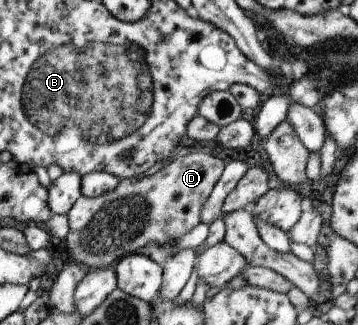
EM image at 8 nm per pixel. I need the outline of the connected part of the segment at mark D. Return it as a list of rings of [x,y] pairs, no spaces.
[[[189,153],[174,158],[151,176],[121,180],[121,184],[114,191],[100,197],[89,198],[82,195],[77,205],[67,214],[69,232],[65,238],[65,244],[71,259],[88,270],[99,270],[116,261],[120,262],[127,255],[148,251],[153,246],[164,246],[173,241],[176,242],[188,231],[198,227],[198,223],[201,222],[202,207],[213,194],[217,183],[221,181],[226,166],[227,164],[220,157],[214,157],[209,153]]]

